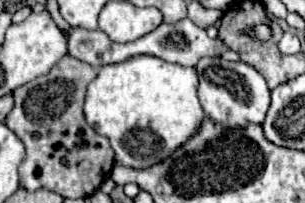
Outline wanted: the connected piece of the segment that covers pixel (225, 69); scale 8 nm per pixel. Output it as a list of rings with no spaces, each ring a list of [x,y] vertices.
[[[219,58],[219,64],[197,64],[197,74],[201,106],[215,124],[225,128],[247,128],[249,124],[263,124],[271,106],[269,86],[253,66]]]

